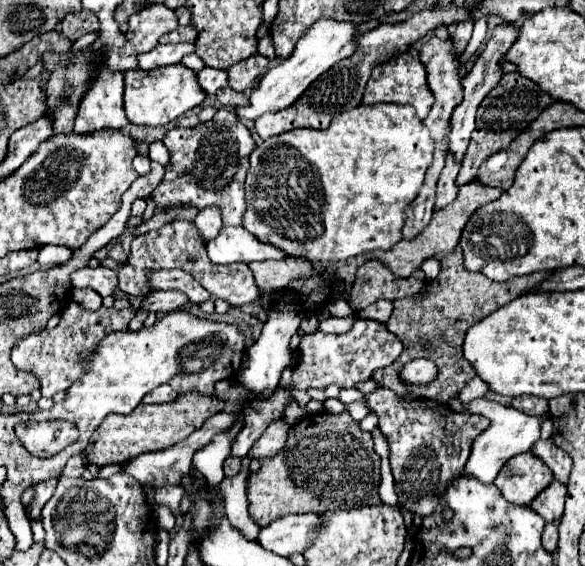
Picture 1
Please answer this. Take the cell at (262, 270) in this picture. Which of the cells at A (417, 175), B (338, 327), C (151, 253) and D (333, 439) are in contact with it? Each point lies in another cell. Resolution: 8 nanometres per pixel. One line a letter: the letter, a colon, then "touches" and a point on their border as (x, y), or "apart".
A: touches (301, 258)
B: apart
C: touches (254, 279)
D: apart

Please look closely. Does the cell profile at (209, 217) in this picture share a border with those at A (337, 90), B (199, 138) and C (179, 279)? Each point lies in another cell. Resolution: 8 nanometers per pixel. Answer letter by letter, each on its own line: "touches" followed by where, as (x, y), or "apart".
A: apart
B: touches (219, 211)
C: apart

